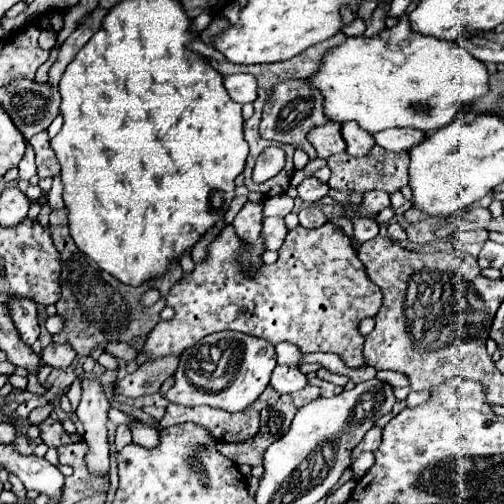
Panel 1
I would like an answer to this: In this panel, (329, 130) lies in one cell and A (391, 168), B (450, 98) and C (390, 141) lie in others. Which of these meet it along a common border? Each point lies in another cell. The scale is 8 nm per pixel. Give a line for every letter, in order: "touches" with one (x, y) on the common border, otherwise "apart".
A: touches (336, 153)
B: touches (335, 122)
C: apart

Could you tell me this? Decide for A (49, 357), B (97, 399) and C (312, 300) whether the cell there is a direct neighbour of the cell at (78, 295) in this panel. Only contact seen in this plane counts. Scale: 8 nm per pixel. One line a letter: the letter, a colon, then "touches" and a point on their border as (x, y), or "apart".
A: touches (68, 345)
B: apart
C: touches (148, 334)

